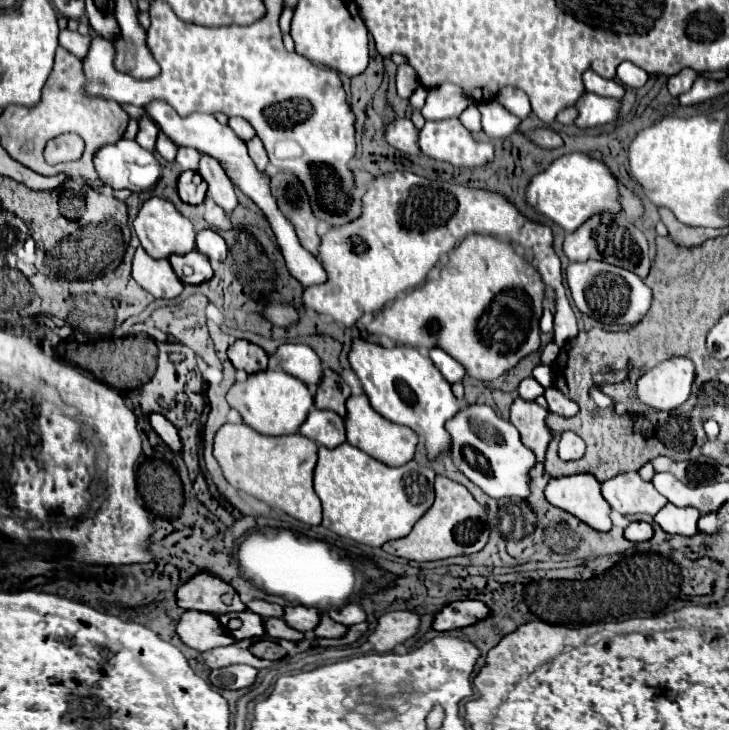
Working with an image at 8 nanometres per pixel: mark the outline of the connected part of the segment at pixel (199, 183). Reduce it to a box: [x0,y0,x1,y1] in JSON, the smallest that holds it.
[178,171,206,205]

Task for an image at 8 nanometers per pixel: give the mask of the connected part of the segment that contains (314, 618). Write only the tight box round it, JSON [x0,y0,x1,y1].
[282,605,320,633]

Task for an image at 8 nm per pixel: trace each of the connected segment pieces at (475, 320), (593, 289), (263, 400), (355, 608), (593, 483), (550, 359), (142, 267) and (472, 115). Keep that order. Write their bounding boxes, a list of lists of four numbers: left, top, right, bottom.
[[366,235,546,381],[566,261,652,325],[228,369,314,435],[328,603,366,627],[546,473,612,531],[540,341,560,365],[132,247,184,299],[460,105,480,131]]

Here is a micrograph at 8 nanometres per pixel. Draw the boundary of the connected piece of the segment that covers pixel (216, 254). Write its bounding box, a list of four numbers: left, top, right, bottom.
[196,229,228,261]

